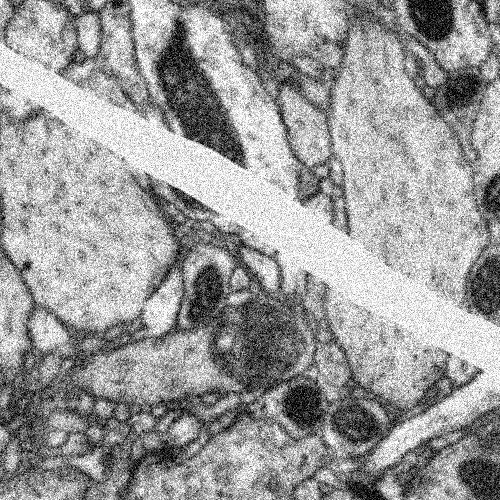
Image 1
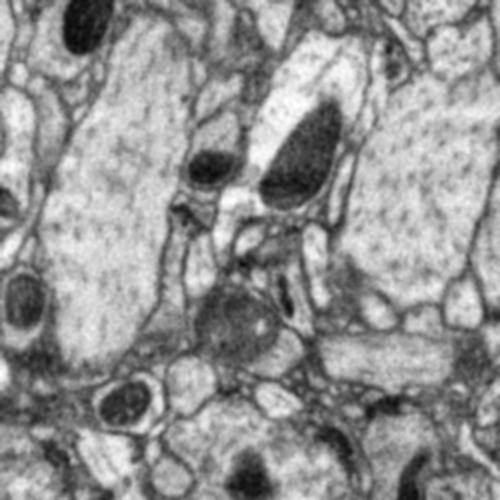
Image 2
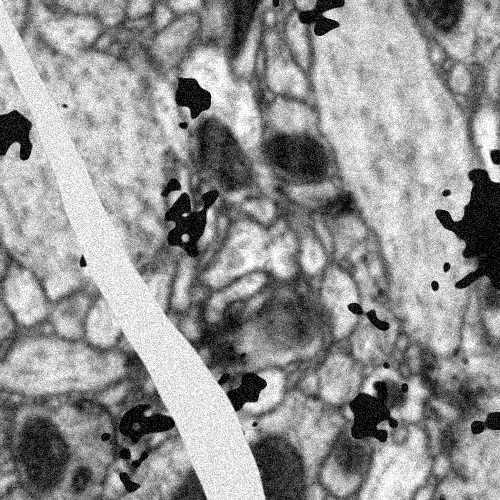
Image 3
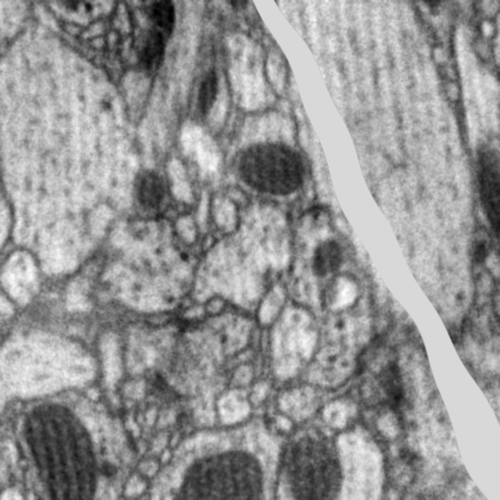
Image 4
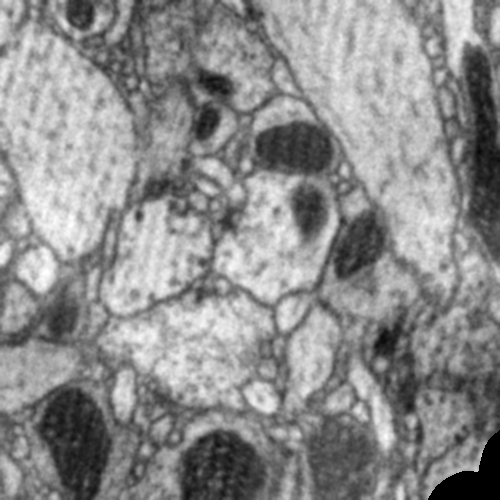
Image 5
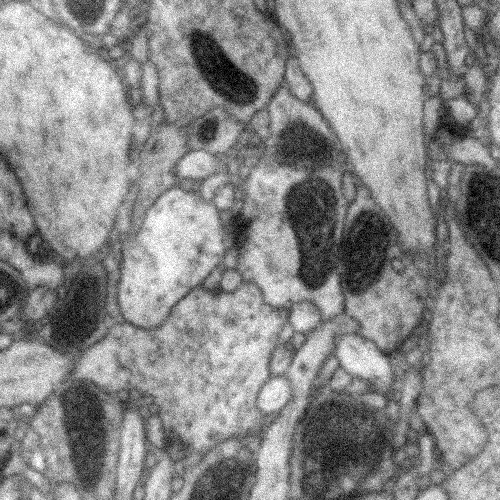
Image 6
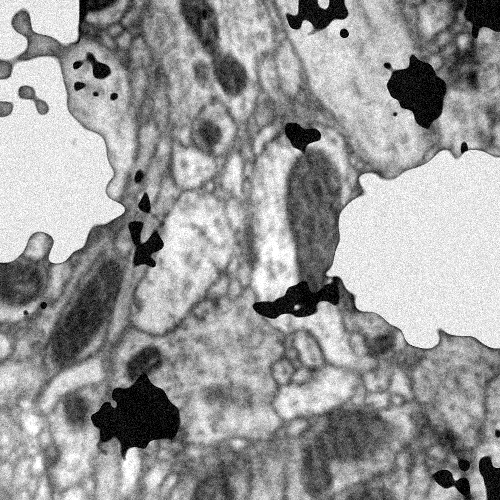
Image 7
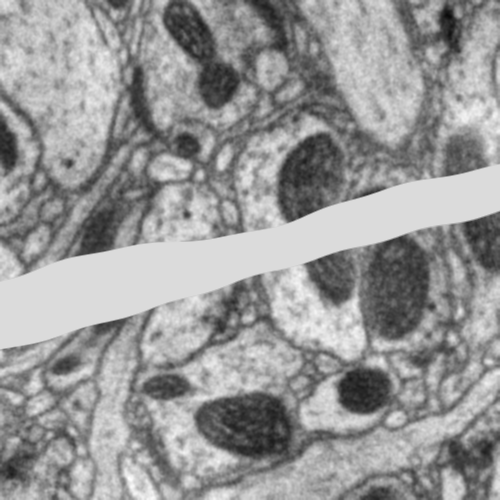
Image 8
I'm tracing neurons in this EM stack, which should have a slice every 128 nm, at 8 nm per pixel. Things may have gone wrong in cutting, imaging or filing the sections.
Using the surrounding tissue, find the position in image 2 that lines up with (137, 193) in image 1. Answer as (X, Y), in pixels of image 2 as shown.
(354, 181)

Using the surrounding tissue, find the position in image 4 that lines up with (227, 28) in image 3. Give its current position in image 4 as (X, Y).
(201, 49)

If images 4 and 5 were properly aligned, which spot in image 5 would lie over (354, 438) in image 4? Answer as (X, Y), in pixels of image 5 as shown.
(376, 430)

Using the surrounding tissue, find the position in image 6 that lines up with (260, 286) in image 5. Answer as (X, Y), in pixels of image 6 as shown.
(267, 280)

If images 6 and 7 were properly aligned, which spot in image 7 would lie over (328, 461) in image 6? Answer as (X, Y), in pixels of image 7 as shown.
(332, 464)

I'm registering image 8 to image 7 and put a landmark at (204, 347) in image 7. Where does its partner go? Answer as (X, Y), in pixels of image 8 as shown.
(213, 373)

